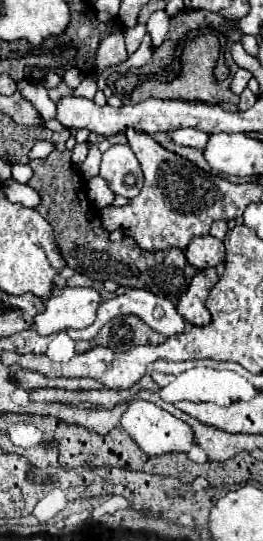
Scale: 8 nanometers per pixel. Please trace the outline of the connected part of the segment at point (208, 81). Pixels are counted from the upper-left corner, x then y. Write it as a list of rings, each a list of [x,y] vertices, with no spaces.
[[[201,34],[201,36],[195,36],[185,48],[183,48],[183,72],[173,80],[173,82],[159,82],[155,78],[147,78],[143,80],[135,92],[131,94],[131,102],[133,104],[139,104],[147,98],[159,98],[159,100],[199,100],[199,102],[207,102],[207,104],[221,104],[221,102],[227,102],[227,104],[239,104],[239,96],[233,94],[229,90],[229,82],[221,82],[217,84],[215,78],[213,78],[213,68],[215,68],[215,62],[219,58],[219,40],[217,36],[213,34]]]

